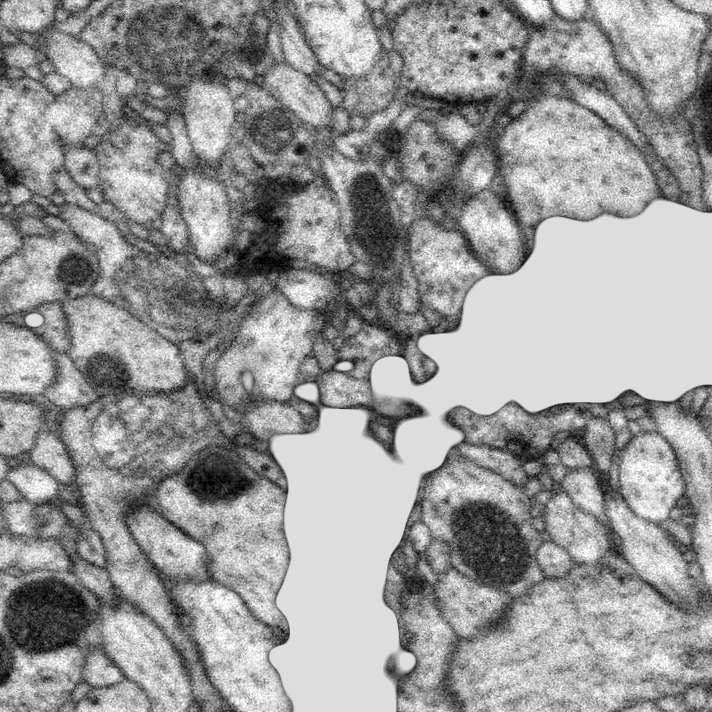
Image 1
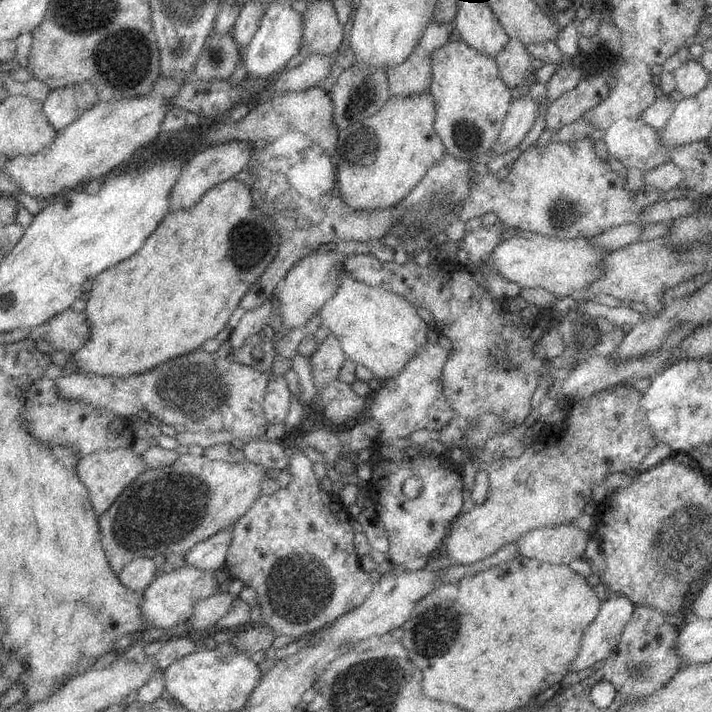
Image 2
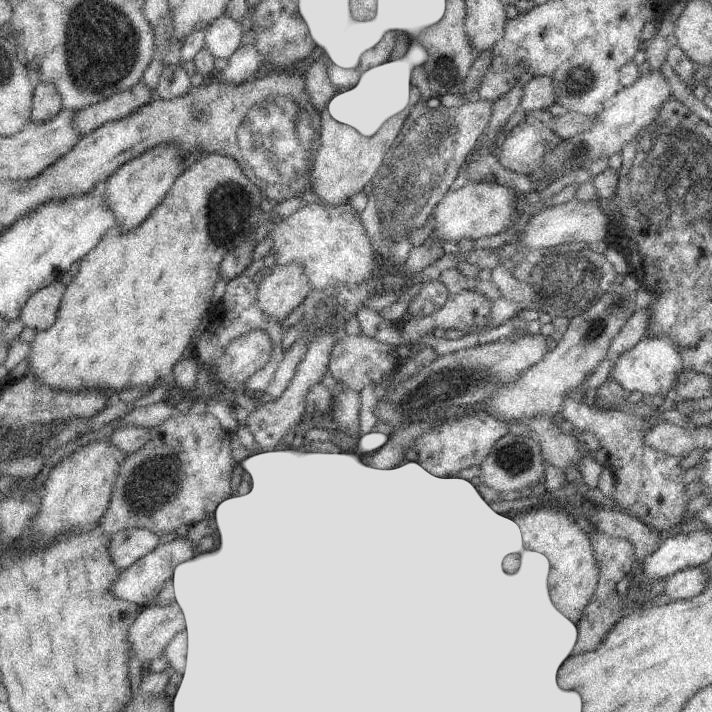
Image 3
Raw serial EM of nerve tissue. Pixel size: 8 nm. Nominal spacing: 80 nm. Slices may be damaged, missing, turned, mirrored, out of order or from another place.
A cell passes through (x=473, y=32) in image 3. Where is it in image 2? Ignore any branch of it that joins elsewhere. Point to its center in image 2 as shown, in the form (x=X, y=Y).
(x=475, y=22)

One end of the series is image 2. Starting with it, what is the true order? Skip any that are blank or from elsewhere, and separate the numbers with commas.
2, 1, 3

